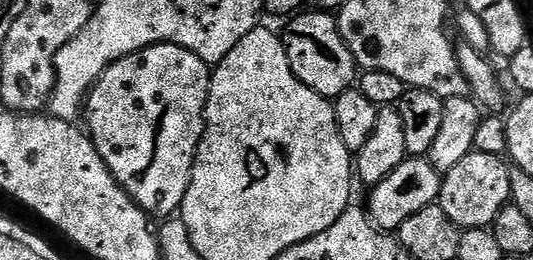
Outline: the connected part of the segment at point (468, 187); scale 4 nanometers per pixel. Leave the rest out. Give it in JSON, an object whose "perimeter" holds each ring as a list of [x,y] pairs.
{"perimeter":[[[475,150],[471,154],[467,154],[467,158],[463,158],[463,162],[459,162],[459,166],[455,166],[455,170],[444,173],[441,181],[439,203],[443,214],[447,214],[447,218],[451,218],[451,222],[455,222],[457,227],[462,230],[492,226],[499,214],[499,210],[503,210],[511,200],[510,165],[504,159],[501,161],[493,152],[481,151]]]}

